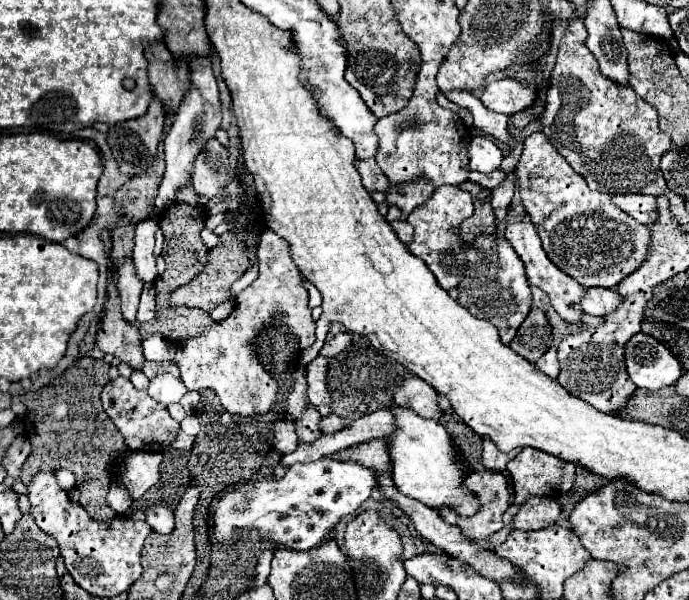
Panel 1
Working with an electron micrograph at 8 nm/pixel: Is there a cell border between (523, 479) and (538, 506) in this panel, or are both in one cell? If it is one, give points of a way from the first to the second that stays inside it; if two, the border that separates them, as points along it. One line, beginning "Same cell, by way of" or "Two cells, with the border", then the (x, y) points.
Two cells, with the border (514, 529), (514, 517), (518, 514), (520, 507), (529, 498), (544, 496), (552, 497), (552, 499), (557, 499)

